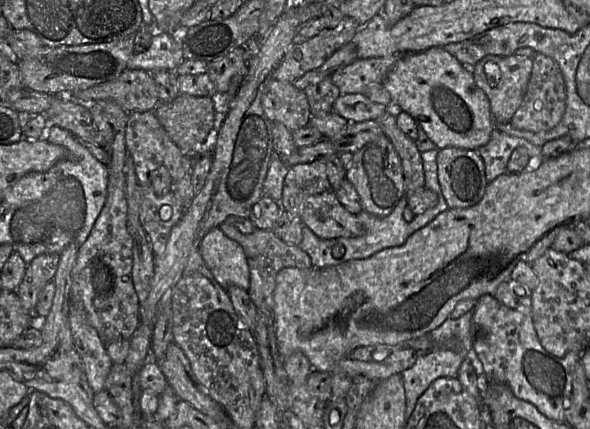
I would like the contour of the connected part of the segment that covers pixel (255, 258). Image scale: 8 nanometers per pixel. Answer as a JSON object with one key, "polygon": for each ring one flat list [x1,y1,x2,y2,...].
{"polygon":[[222,223,219,229,229,239,237,242,243,249,250,273,250,287,248,293,257,310,267,316,274,317,274,300,273,294,276,287,277,273,287,267,299,269,308,269,312,267,311,259,308,254,298,246,287,244,277,237,270,230,257,229,252,234,243,234,232,225]]}

